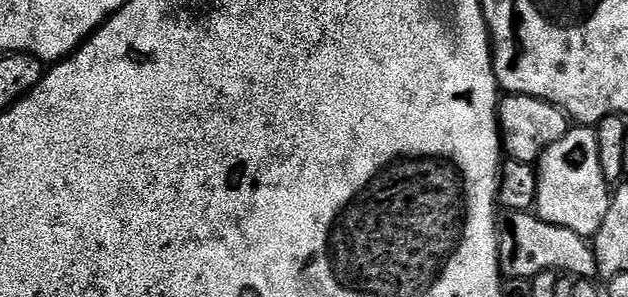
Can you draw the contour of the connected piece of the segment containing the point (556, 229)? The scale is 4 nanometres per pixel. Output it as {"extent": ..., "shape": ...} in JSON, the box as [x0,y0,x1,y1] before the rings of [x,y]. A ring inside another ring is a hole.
{"extent":[499,212,596,281],"shape":[[[508,212],[508,225],[499,229],[500,270],[507,279],[531,281],[543,272],[571,274],[576,278],[596,276],[594,250],[585,237],[562,226],[554,226],[532,212]]]}

